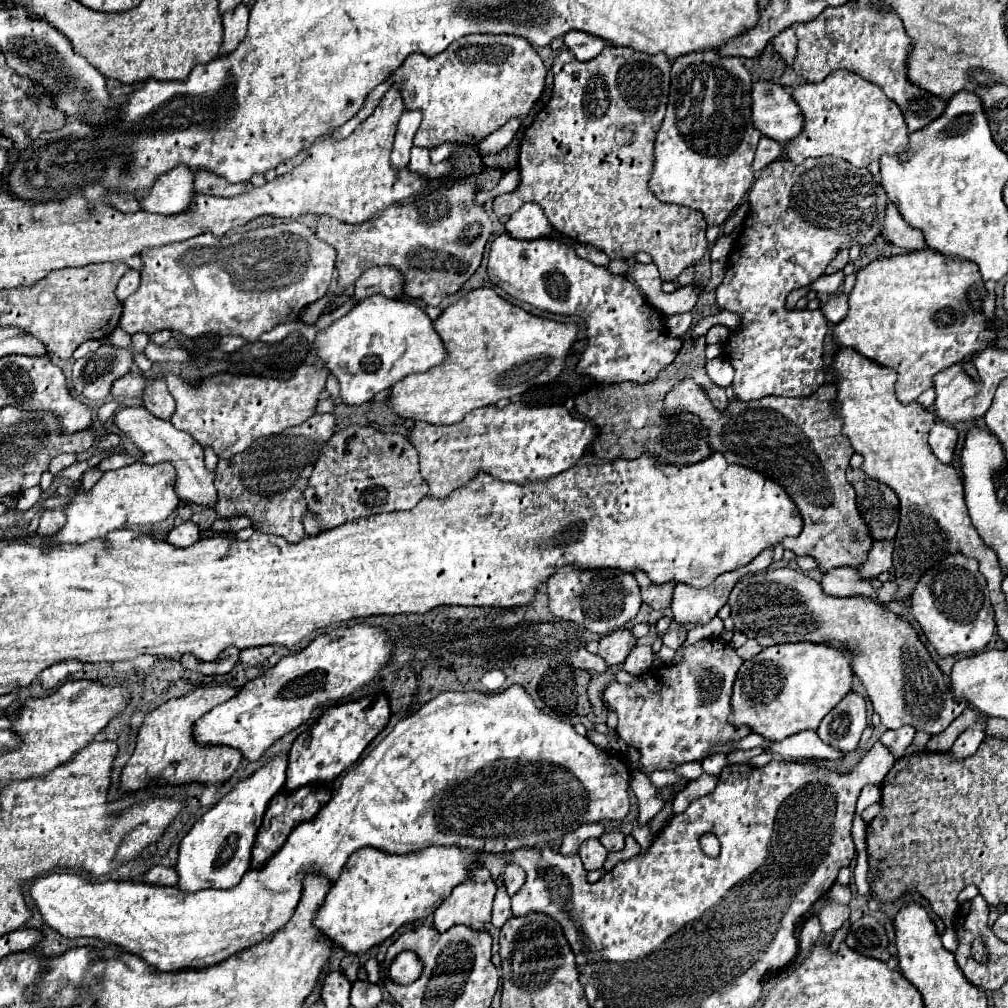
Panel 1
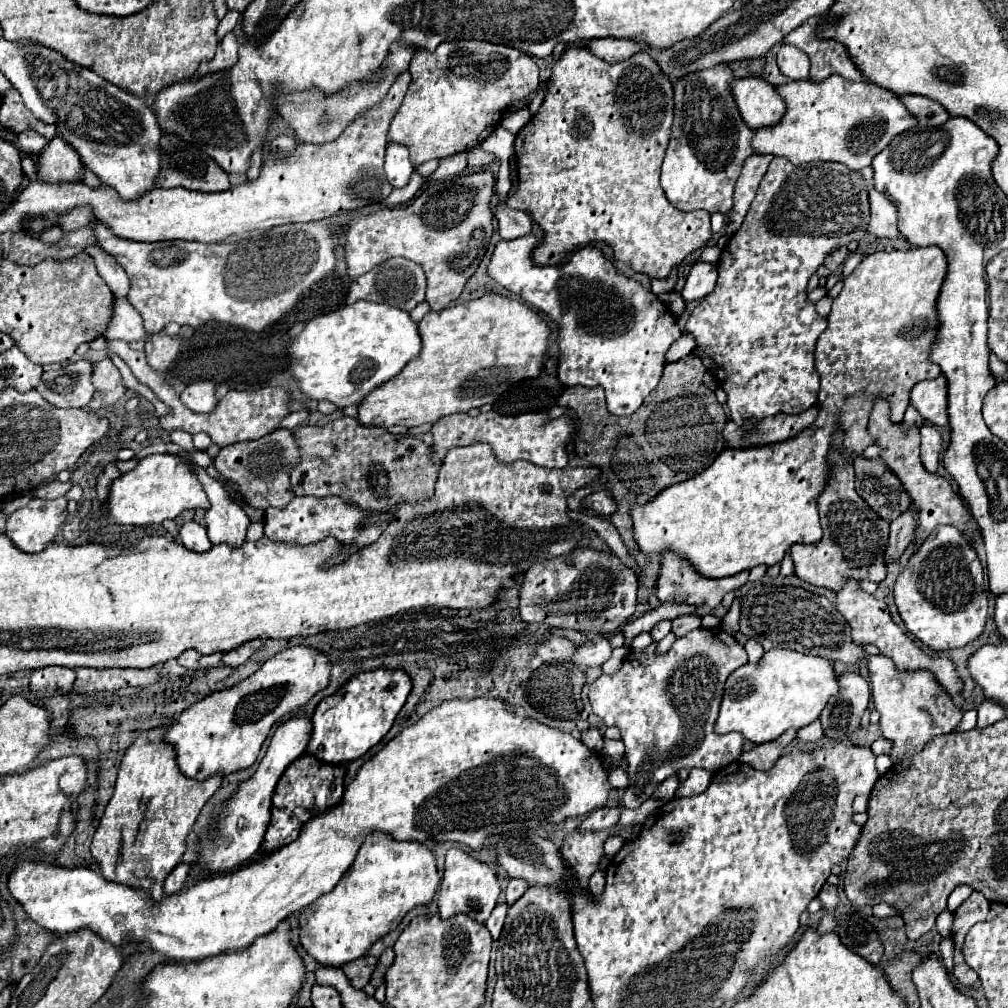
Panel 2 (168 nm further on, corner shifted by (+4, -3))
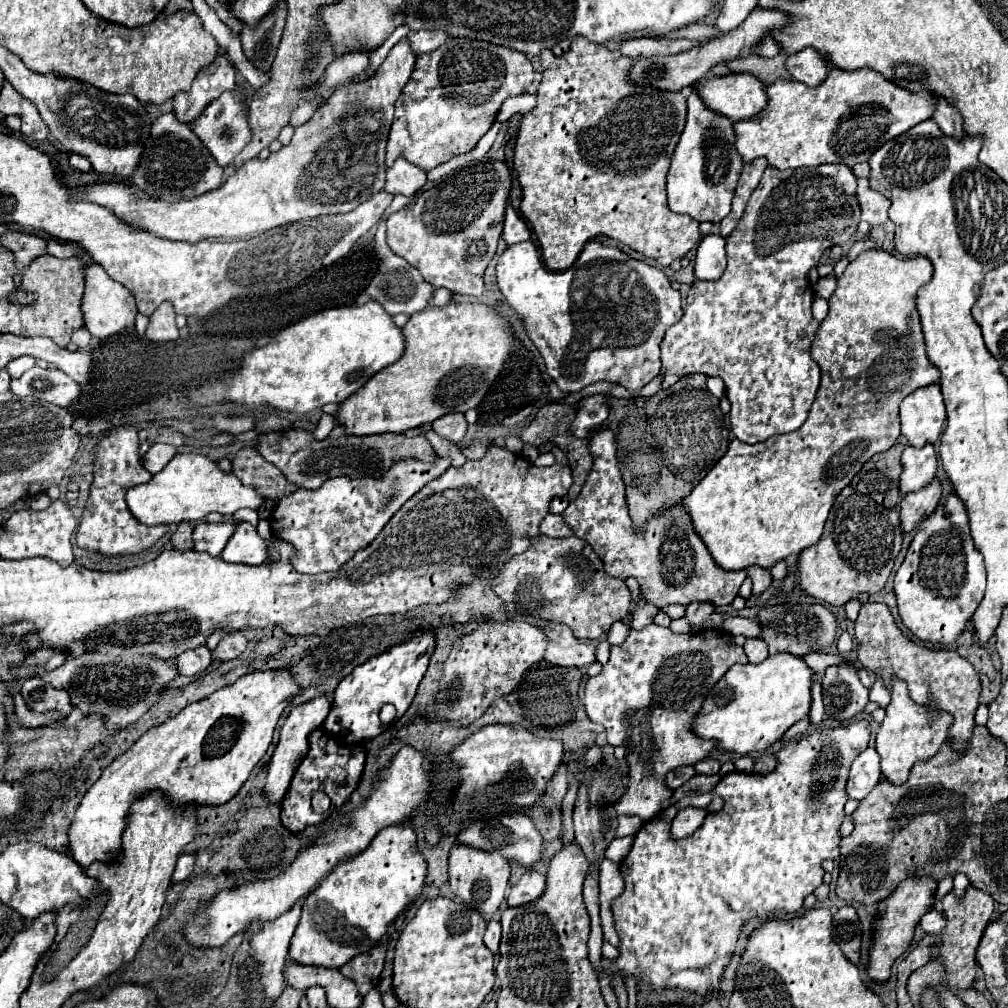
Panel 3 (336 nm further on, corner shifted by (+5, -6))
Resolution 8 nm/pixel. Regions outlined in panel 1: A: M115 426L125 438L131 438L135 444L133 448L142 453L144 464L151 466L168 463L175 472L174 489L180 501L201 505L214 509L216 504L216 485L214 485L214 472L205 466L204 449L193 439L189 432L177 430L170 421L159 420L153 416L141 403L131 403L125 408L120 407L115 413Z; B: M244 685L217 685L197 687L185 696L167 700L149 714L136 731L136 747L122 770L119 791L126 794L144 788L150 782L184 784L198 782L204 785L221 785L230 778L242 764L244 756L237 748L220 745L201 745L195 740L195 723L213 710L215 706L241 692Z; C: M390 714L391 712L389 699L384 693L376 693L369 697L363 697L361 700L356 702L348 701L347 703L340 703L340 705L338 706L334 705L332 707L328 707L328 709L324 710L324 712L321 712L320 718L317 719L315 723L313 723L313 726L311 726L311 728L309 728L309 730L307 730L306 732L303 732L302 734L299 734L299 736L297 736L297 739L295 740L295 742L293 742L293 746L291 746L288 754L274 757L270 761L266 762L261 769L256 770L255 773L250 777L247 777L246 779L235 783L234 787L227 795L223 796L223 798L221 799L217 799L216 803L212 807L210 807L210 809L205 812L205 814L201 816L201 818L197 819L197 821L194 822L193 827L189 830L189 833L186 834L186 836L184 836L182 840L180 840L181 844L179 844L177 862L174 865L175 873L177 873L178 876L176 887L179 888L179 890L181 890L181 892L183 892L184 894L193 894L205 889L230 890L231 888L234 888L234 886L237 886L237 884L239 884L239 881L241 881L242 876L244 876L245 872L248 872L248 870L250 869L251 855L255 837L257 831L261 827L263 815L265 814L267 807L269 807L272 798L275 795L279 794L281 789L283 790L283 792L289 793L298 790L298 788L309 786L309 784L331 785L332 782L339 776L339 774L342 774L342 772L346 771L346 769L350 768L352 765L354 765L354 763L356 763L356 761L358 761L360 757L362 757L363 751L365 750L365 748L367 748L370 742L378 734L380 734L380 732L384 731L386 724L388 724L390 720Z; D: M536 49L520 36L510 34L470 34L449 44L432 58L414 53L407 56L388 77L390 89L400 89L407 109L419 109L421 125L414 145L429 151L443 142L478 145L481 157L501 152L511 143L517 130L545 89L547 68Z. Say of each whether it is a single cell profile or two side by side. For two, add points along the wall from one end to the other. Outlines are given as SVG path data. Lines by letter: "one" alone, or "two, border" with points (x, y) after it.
A: one
B: one
C: two, border (287, 754), (285, 778), (282, 788)
D: two, border (520, 121), (517, 118), (510, 119), (489, 133), (478, 145)

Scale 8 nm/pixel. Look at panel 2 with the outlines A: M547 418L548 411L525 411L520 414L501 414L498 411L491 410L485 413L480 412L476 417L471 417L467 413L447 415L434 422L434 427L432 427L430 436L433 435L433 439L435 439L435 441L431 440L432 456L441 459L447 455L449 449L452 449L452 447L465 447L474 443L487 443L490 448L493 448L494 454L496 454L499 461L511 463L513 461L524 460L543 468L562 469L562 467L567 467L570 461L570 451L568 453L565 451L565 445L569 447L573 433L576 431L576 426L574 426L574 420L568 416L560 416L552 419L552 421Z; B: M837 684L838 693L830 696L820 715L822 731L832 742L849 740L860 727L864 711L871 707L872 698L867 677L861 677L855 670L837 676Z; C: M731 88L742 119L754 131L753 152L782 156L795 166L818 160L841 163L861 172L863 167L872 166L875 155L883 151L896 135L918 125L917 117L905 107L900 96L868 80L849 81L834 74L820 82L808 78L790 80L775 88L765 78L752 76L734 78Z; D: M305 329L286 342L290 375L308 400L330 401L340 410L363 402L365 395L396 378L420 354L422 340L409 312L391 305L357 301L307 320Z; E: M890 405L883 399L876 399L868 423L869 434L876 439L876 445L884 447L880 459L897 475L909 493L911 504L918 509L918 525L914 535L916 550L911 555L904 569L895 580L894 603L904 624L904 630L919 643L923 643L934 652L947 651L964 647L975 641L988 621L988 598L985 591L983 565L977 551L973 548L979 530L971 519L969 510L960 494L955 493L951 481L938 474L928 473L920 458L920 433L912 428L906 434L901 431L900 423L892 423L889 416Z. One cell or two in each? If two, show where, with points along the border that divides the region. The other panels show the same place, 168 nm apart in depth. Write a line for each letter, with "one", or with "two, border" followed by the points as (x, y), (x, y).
A: one
B: one
C: two, border (776, 88), (785, 108), (780, 121), (771, 126), (760, 126), (754, 131)
D: one
E: two, border (972, 544), (955, 526), (940, 525), (916, 548)

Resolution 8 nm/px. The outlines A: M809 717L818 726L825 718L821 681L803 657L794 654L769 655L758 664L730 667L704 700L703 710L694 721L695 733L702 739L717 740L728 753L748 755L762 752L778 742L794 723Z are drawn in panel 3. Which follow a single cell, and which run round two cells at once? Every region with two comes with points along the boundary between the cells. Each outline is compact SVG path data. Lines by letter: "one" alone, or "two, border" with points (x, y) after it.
A: two, border (815, 674), (813, 676), (814, 684), (811, 687), (809, 716)

